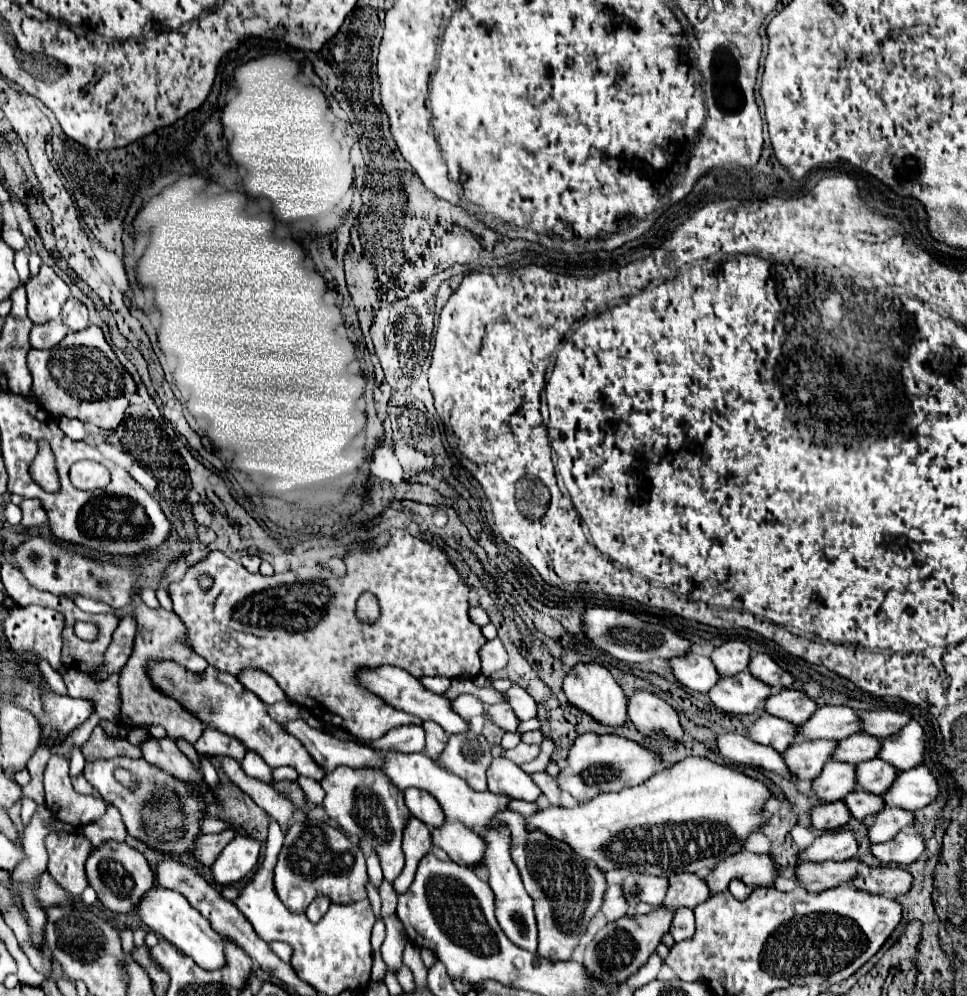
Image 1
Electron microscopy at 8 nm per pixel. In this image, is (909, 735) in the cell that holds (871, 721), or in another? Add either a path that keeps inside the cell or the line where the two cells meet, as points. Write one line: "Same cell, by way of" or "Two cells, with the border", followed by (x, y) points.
Two cells, with the border (881, 739), (892, 736), (892, 734), (904, 728), (911, 719)

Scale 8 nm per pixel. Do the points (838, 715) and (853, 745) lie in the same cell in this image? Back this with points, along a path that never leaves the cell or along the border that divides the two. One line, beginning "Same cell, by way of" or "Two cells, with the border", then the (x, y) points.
Two cells, with the border (837, 741), (843, 740), (845, 737), (861, 733)

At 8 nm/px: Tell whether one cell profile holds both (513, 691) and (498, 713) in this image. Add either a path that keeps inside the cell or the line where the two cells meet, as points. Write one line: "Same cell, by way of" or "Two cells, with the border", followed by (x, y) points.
Two cells, with the border (506, 702), (509, 704), (509, 707), (512, 707), (513, 715), (516, 715), (517, 721), (520, 722)

